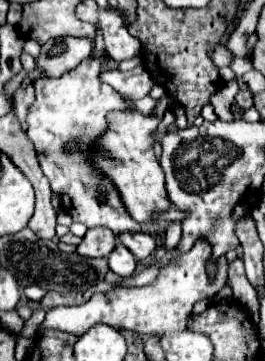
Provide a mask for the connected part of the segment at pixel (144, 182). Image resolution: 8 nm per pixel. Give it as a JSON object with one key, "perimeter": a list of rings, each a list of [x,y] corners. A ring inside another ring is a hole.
{"perimeter":[[[168,94],[160,98],[160,104],[156,108],[156,116],[144,116],[138,112],[112,112],[110,122],[112,126],[106,130],[106,134],[94,144],[92,148],[92,160],[94,164],[114,180],[118,186],[122,200],[130,212],[130,216],[140,224],[156,224],[154,216],[170,210],[172,202],[164,188],[164,172],[154,152],[154,132],[156,126],[162,120],[162,114],[168,108]]]}

